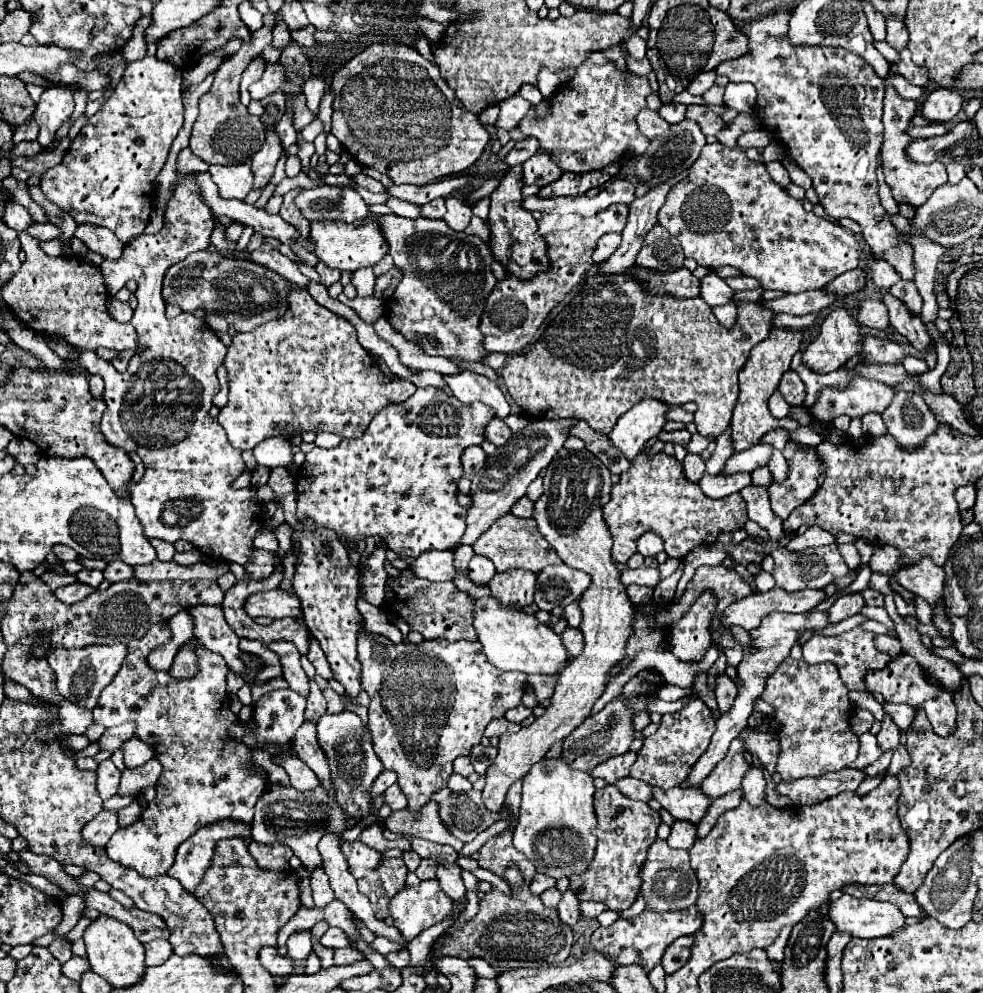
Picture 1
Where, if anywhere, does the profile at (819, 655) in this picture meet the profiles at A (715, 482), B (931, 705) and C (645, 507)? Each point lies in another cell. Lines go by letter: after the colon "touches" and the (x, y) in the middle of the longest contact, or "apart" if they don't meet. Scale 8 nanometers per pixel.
A: apart
B: touches (873, 669)
C: apart

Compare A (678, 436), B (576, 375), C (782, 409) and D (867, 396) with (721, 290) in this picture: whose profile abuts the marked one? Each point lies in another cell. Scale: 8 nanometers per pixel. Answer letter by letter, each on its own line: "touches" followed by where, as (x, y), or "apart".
A: apart
B: touches (704, 301)
C: apart
D: apart

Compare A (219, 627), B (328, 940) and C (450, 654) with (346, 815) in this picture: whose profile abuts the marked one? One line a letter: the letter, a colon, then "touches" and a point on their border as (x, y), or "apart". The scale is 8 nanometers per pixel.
A: apart
B: apart
C: touches (376, 754)

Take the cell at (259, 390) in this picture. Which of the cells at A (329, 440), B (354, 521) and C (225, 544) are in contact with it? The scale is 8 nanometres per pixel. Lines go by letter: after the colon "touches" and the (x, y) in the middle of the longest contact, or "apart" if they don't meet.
A: touches (331, 433)
B: touches (378, 412)
C: touches (227, 436)

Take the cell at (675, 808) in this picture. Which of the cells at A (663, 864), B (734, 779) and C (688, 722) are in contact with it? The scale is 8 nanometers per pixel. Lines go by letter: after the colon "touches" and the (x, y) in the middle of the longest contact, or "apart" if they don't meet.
A: apart
B: touches (705, 795)
C: touches (664, 789)

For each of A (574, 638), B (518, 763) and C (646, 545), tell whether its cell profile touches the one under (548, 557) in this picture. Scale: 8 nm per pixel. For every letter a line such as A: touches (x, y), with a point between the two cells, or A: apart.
A: apart
B: touches (546, 539)
C: apart

